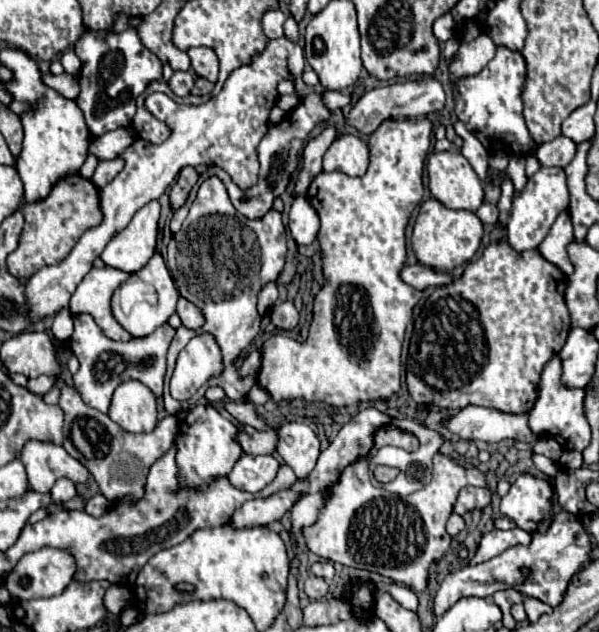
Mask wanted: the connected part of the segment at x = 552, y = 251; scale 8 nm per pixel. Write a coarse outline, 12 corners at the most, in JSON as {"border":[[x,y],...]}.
{"border":[[563,210],[537,250],[569,276],[573,226]]}

